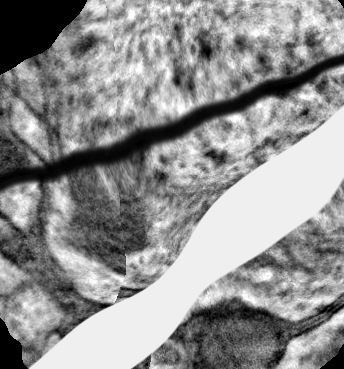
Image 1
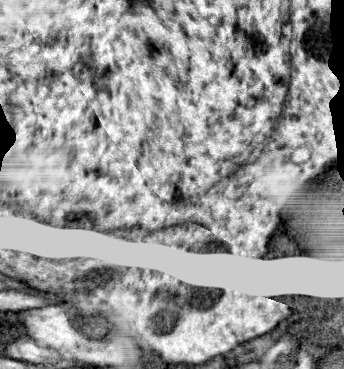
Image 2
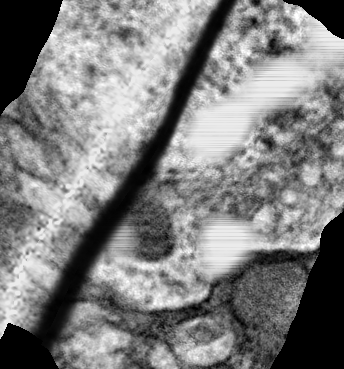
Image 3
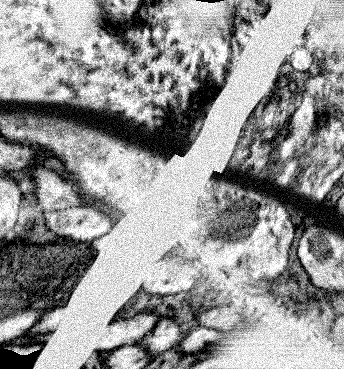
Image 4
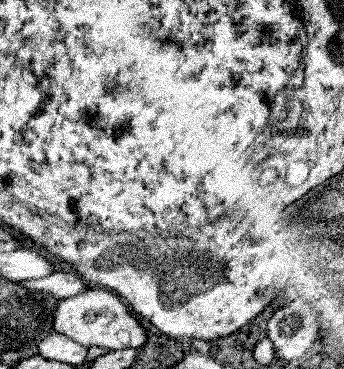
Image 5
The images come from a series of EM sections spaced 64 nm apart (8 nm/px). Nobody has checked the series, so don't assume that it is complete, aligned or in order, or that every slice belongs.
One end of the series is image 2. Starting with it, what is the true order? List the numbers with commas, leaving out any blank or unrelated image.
2, 5, 1, 3, 4

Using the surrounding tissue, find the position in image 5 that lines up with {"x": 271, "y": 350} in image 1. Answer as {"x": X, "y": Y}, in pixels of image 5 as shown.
{"x": 342, "y": 203}

